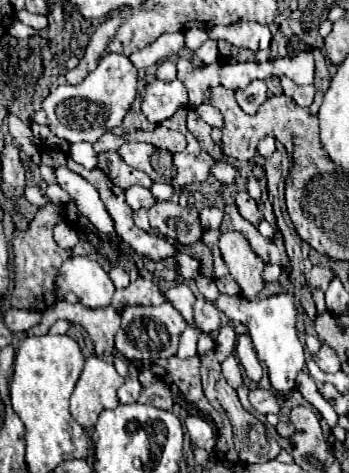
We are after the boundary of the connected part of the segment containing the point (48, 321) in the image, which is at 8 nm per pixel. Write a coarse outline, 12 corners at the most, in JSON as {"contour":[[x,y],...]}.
{"contour":[[56,301],[26,335],[44,335],[58,321],[80,323],[96,355],[114,363],[120,315],[112,307],[88,309]]}

